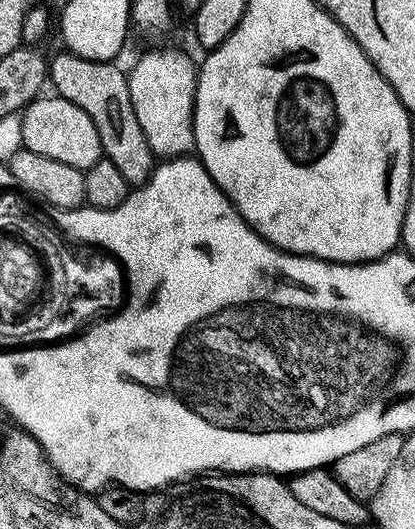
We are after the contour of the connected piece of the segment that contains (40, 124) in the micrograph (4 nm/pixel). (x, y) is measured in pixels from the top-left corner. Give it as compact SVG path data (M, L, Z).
M37 97L20 112L21 146L31 153L40 153L43 157L51 157L51 161L63 161L63 165L71 165L71 169L87 172L103 156L101 142L91 117L79 109L79 105L71 105L71 101L60 97L43 99Z

